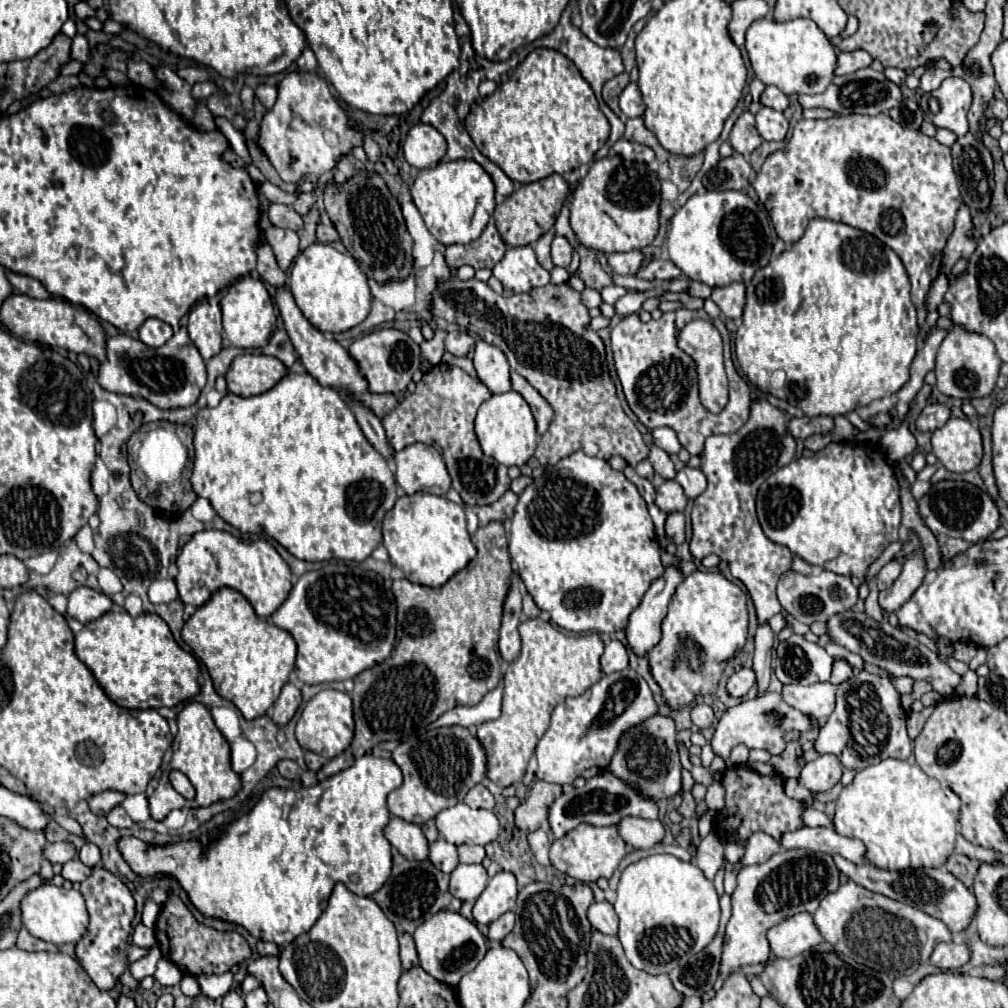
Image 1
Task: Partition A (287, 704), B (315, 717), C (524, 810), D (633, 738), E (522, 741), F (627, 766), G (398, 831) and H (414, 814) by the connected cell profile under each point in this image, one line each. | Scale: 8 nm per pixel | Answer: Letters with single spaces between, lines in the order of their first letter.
A
B
C
D F
E
G
H

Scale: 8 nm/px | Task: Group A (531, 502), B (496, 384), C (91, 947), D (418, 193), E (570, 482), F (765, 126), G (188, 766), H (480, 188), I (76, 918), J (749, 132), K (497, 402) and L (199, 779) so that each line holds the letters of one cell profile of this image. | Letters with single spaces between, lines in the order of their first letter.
A E
B
C
D H
F
G L
I
J
K

